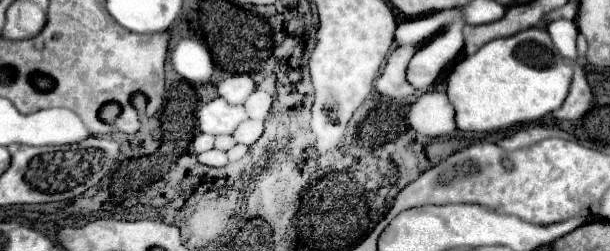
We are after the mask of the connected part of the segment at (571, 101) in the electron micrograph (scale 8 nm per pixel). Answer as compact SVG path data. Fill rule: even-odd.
M574 66L574 80L570 86L570 96L566 98L562 108L554 112L554 116L560 120L578 120L590 108L592 108L592 90L586 82L584 68Z

